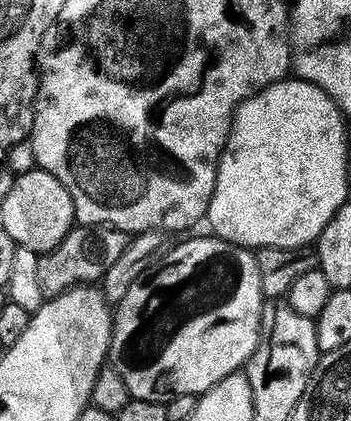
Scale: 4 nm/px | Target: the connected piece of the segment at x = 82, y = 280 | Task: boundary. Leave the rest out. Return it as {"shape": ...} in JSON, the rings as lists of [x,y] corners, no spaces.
{"shape":[[[72,226],[56,247],[38,256],[37,284],[44,300],[57,297],[68,287],[98,284],[109,265],[113,265],[113,261],[125,253],[128,238],[128,232],[116,231],[113,227]]]}

